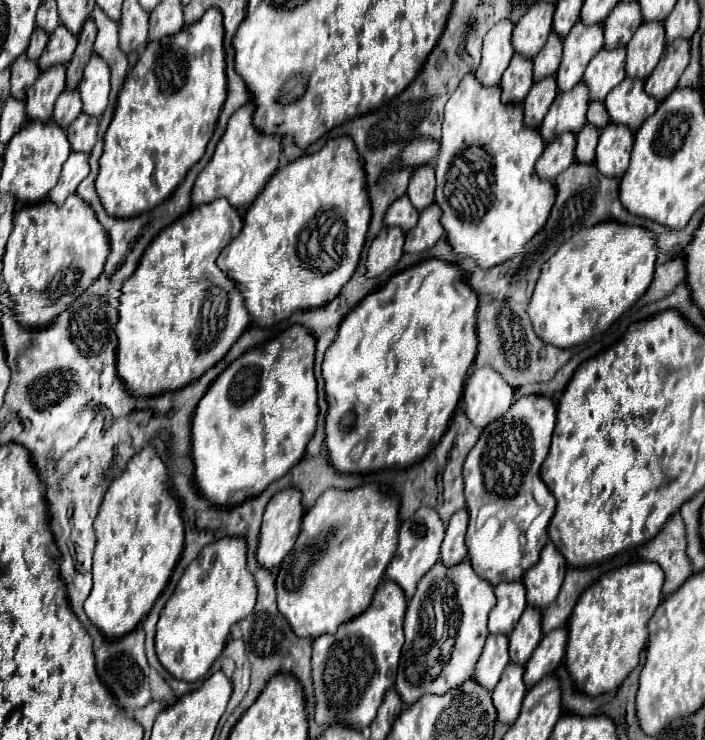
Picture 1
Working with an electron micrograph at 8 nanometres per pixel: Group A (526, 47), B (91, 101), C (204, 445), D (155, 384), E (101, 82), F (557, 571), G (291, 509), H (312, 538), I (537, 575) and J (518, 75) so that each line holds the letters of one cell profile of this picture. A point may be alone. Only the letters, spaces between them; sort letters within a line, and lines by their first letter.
A
B E
C
D
F I
G
H
J

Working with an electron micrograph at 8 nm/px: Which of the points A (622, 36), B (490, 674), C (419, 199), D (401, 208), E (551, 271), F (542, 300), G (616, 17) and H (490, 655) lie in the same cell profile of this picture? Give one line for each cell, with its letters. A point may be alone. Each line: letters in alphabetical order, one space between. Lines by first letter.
A G
B H
C
D
E F

